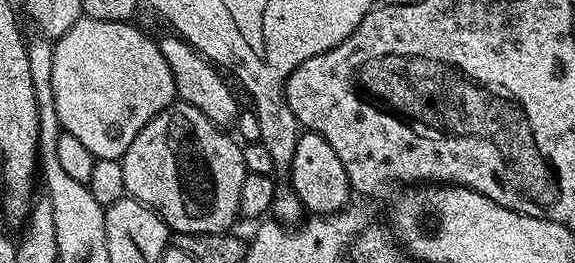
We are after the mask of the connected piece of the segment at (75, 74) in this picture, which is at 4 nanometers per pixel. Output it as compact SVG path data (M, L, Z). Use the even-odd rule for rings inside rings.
M82 17L74 25L70 25L70 29L66 29L66 33L55 40L52 48L53 53L53 95L54 104L57 110L58 121L61 128L67 134L78 137L78 141L82 141L82 145L86 145L86 149L90 149L90 153L95 159L118 159L123 160L126 149L130 149L130 145L134 141L134 137L138 137L138 133L142 133L142 129L148 124L158 113L162 113L177 98L176 86L174 85L174 77L170 73L170 65L166 65L166 57L162 57L160 52L160 44L154 38L151 39L144 31L132 27L131 22L115 23L114 21L98 21L97 19L89 19Z

